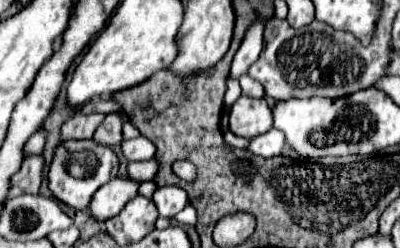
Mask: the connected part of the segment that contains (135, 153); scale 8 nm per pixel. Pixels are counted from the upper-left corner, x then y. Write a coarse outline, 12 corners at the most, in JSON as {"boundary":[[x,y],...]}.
{"boundary":[[144,138],[122,140],[126,160],[150,160],[156,146]]}

